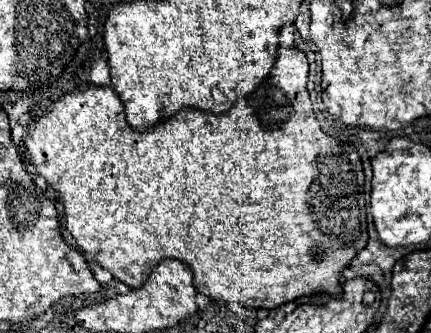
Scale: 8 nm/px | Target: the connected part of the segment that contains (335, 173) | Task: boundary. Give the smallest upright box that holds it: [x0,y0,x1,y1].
[24,46,368,310]

